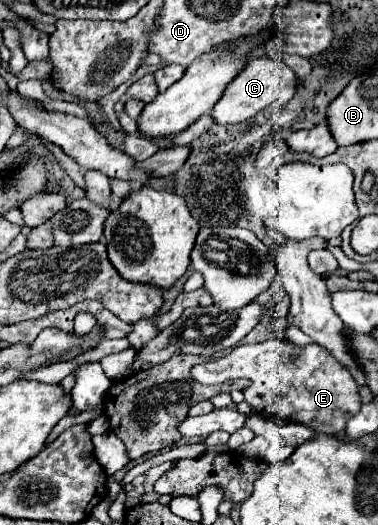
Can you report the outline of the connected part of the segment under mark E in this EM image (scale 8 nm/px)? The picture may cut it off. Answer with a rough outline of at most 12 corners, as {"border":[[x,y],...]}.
{"border":[[276,339],[196,365],[202,385],[246,375],[260,415],[326,435],[362,407],[316,343],[290,361]]}

